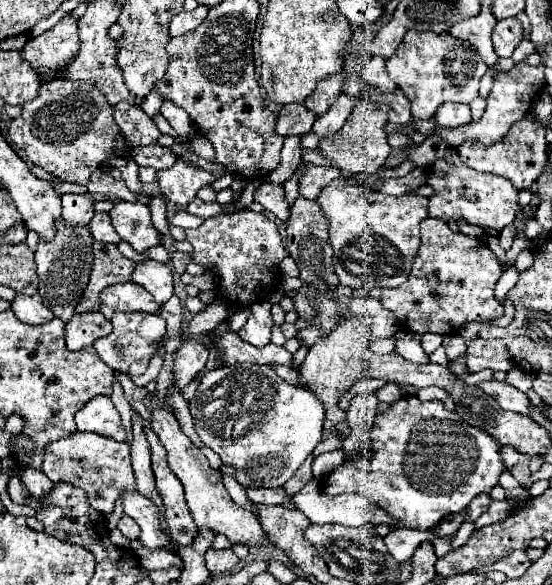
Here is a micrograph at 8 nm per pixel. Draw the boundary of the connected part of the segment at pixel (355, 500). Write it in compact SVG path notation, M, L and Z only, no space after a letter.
M311 480L301 492L293 496L293 502L297 504L297 510L301 510L313 524L343 524L343 526L363 526L367 522L379 526L379 524L389 524L393 526L393 518L379 508L375 502L361 494L341 494L341 496L329 496L323 492L321 484L317 480Z

